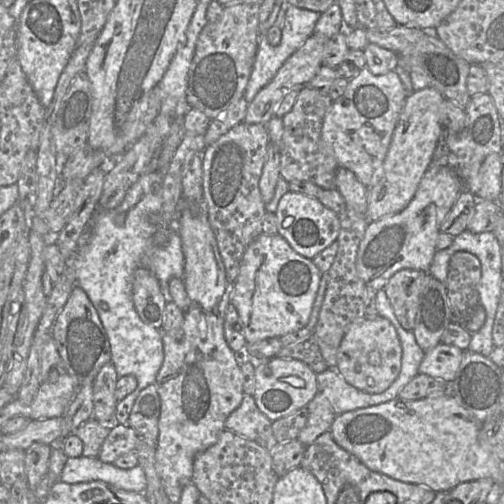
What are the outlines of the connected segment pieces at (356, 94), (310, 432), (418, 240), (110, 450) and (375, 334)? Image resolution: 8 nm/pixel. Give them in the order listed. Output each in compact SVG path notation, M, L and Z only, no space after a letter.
M366 66L348 80L345 92L334 100L322 124L322 138L332 150L339 167L351 170L359 181L371 188L374 174L382 173L392 135L404 107L407 93L395 72L374 75Z
M321 391L316 393L306 407L308 409L308 420L297 439L303 445L309 446L318 436L330 430L337 415L331 403Z
M431 164L414 197L402 211L370 221L356 256L357 274L364 284L377 292L399 270L415 269L428 273L437 251L440 225L463 189L464 183L455 170Z
M113 422L110 431L104 439L98 458L105 463L113 463L117 457L137 449L138 436L135 430L127 424Z
M378 315L355 320L347 329L337 353L336 370L353 387L371 393L384 392L397 378L402 361L402 347L393 324Z

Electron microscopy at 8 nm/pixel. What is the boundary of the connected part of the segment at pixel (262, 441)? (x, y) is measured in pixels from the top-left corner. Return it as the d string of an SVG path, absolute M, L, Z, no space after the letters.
M244 393L240 406L226 419L225 428L255 441L270 452L278 444L272 422L259 410L253 396Z

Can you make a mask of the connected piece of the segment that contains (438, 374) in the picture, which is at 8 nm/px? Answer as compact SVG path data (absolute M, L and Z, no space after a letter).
M443 342L425 352L419 372L446 383L455 378L463 357L463 350Z

